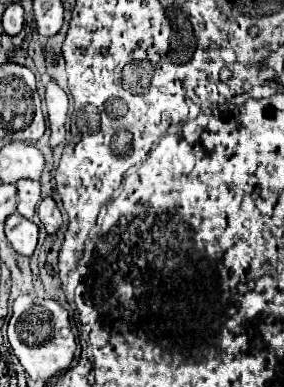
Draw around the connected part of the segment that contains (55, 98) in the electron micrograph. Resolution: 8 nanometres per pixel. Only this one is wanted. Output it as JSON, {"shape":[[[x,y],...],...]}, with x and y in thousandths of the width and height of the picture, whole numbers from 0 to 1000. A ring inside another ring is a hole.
{"shape":[[[173,209],[165,240],[165,287],[173,287],[173,333],[180,333],[180,380],[194,385],[208,370],[229,364],[229,307],[236,307],[236,245],[229,235],[194,214]]]}

